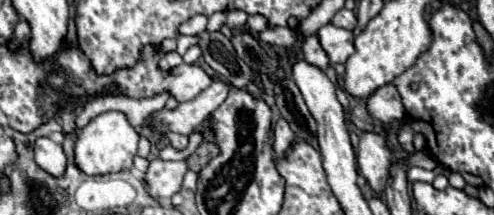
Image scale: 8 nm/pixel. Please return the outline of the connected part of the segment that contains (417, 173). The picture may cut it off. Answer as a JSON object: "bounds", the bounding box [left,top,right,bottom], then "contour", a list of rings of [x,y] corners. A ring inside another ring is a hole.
{"bounds":[408,165,448,183],"contour":[[[444,165],[432,169],[432,171],[426,171],[426,169],[422,169],[422,167],[412,167],[412,169],[408,169],[408,181],[410,181],[410,183],[414,183],[414,181],[426,181],[426,183],[432,183],[434,177],[436,177],[438,173],[448,175],[448,169],[446,169]]]}

